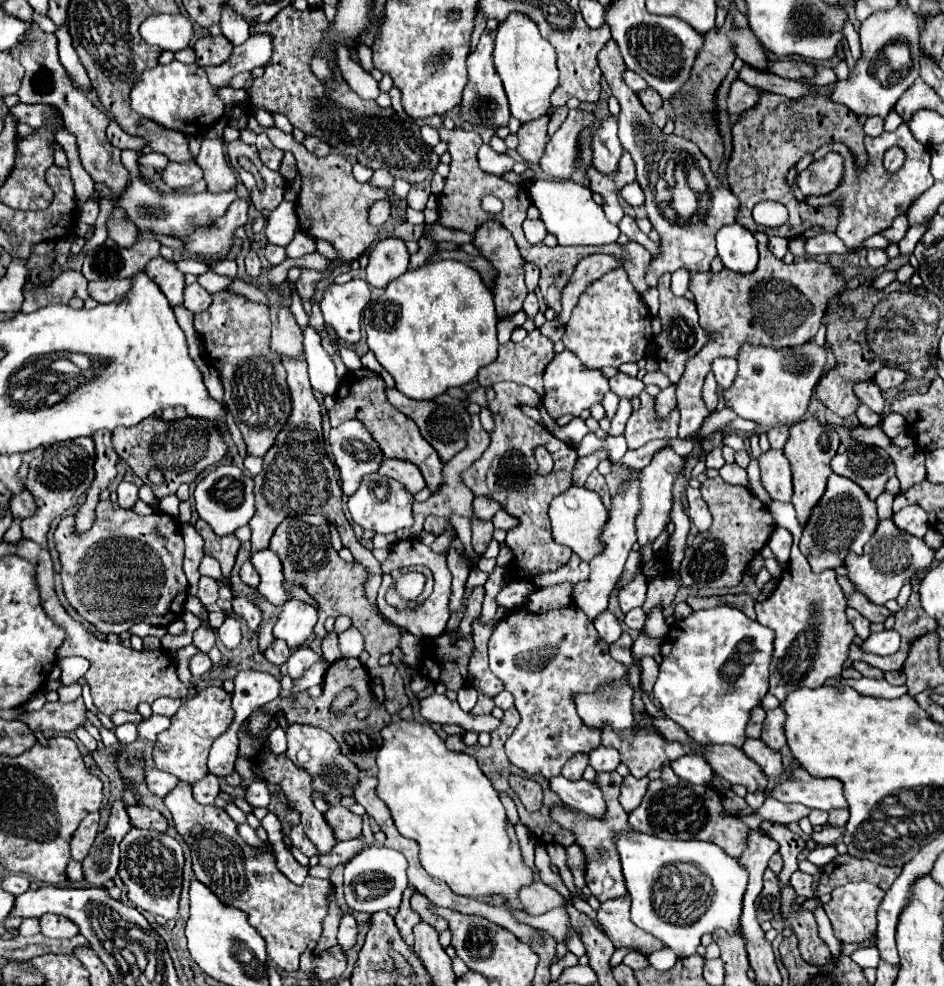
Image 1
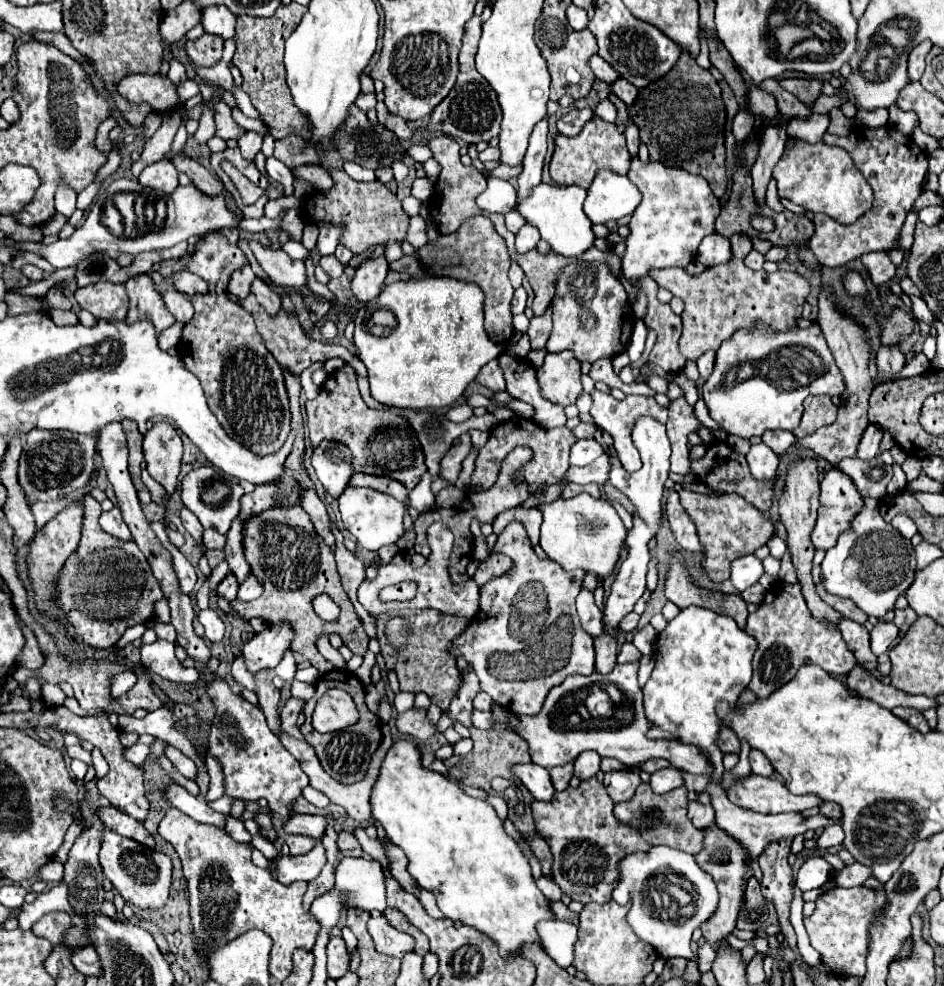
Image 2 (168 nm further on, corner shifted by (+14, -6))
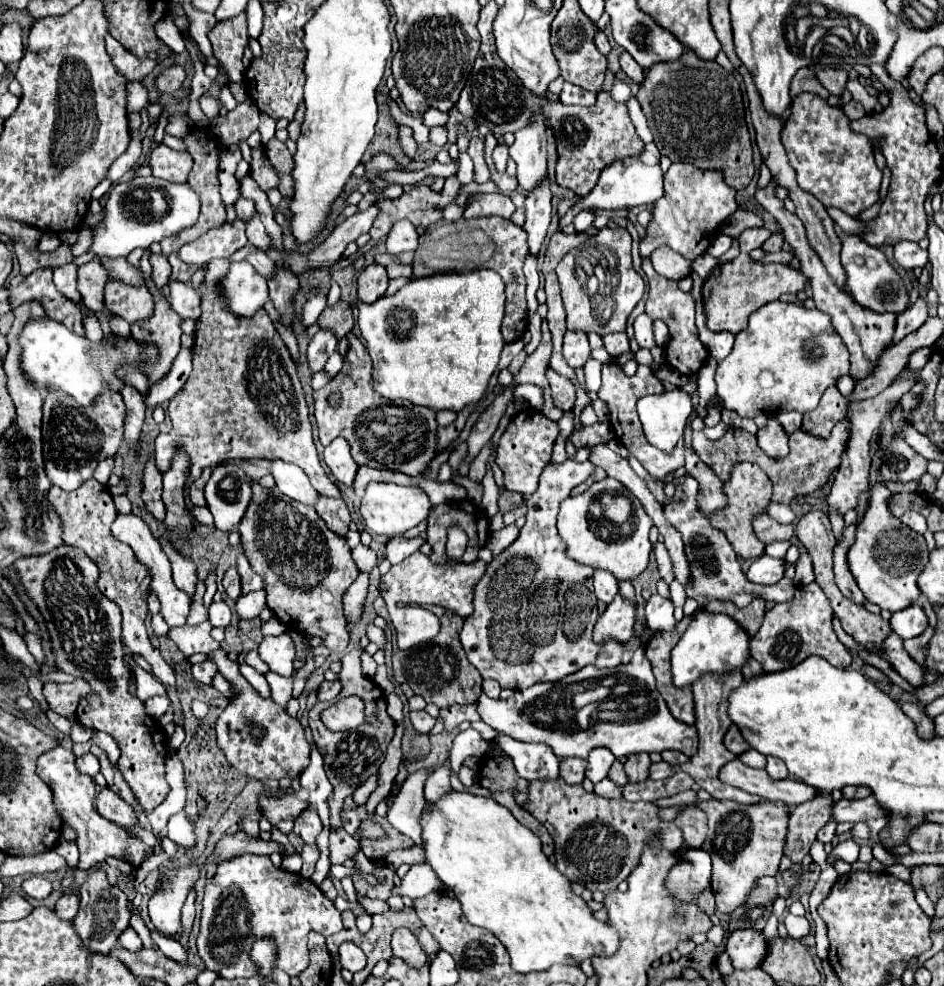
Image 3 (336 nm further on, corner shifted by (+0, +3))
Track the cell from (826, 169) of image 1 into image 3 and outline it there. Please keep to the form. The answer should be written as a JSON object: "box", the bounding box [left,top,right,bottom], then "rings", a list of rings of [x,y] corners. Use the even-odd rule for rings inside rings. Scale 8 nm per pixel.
{"box":[782,93,882,217],"rings":[[[800,93],[782,127],[782,145],[798,175],[800,189],[812,193],[824,207],[836,207],[850,217],[860,215],[878,201],[882,171],[876,167],[874,149],[866,135],[850,129],[850,119],[840,107],[830,107],[814,93]]]}

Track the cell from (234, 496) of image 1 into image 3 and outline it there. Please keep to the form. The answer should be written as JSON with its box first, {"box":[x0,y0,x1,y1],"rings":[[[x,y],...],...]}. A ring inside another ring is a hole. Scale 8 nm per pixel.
{"box":[204,463,252,533],"rings":[[[222,463],[212,471],[212,477],[204,487],[204,497],[214,515],[214,527],[228,533],[238,529],[250,503],[252,489],[246,481],[246,473],[238,465]]]}

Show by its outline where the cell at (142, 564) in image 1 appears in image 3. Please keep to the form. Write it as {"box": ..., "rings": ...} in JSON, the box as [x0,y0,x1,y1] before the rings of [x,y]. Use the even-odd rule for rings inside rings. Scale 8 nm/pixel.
{"box":[48,479,176,685],"rings":[[[88,479],[74,491],[64,491],[64,489],[52,487],[48,499],[56,507],[58,515],[62,517],[64,543],[82,549],[100,567],[100,579],[98,579],[100,591],[108,599],[112,599],[120,605],[122,617],[124,617],[124,625],[122,625],[124,645],[132,653],[142,655],[150,663],[152,675],[158,677],[164,685],[176,685],[176,675],[174,675],[172,667],[162,659],[160,651],[156,647],[152,647],[148,633],[146,633],[146,627],[144,627],[144,619],[148,615],[148,607],[146,607],[146,595],[148,595],[148,583],[150,583],[148,571],[134,557],[132,549],[128,545],[120,543],[118,539],[114,539],[110,533],[110,525],[116,517],[116,507],[114,507],[114,501],[112,501],[108,487],[94,481],[94,479]]]}

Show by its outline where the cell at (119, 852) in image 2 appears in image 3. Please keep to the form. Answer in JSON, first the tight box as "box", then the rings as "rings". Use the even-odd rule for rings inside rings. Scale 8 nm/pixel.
{"box":[36,745,150,871],"rings":[[[58,745],[58,747],[42,753],[42,757],[38,757],[36,765],[38,765],[36,767],[38,777],[42,777],[54,793],[54,807],[56,807],[56,813],[62,817],[62,825],[72,827],[76,831],[76,843],[80,849],[78,869],[90,871],[92,867],[102,863],[106,855],[114,855],[120,861],[126,861],[130,865],[140,865],[142,861],[146,861],[146,857],[150,855],[150,849],[142,839],[130,835],[128,829],[118,827],[96,813],[96,809],[94,809],[94,797],[96,797],[94,781],[76,771],[74,755],[70,749],[64,749],[62,745]]]}

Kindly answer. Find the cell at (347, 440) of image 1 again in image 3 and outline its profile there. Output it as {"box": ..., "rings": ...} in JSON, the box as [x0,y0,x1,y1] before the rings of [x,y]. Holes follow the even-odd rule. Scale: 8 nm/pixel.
{"box":[324,437,358,485],"rings":[[[338,437],[324,449],[324,463],[330,467],[332,475],[344,485],[352,485],[358,465],[350,455],[350,445],[346,439]]]}

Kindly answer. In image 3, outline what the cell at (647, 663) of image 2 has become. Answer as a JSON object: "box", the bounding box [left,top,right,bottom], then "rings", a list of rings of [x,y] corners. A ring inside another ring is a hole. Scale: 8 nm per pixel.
{"box":[646,593,674,629],"rings":[[[654,593],[646,603],[646,623],[650,629],[674,629],[674,605],[670,599]]]}

